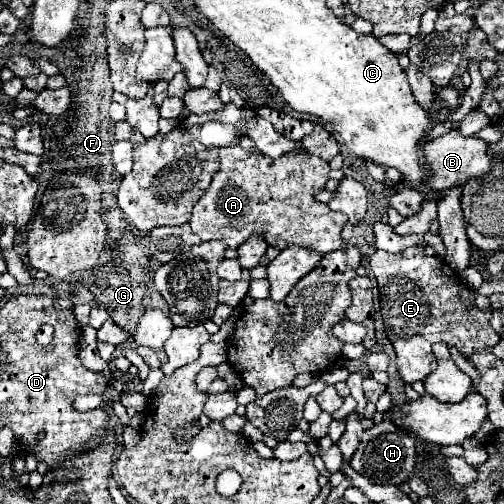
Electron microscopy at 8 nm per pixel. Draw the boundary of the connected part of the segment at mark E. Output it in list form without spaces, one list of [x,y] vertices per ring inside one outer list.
[[[419,243],[417,247],[407,247],[405,251],[393,255],[385,251],[375,251],[369,259],[369,267],[377,279],[379,287],[379,297],[381,297],[381,315],[385,323],[385,333],[395,347],[397,353],[397,371],[403,383],[415,383],[423,381],[429,371],[433,371],[433,353],[431,345],[433,343],[447,343],[453,345],[465,361],[471,363],[471,357],[477,353],[489,353],[497,343],[499,335],[489,327],[489,309],[477,309],[477,307],[463,307],[459,297],[457,297],[457,285],[461,277],[439,257],[427,257],[423,253],[425,243]]]

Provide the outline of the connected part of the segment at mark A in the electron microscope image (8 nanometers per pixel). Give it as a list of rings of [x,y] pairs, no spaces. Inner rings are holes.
[[[239,145],[223,147],[219,151],[219,161],[221,169],[195,203],[189,223],[202,242],[221,241],[237,249],[249,237],[265,233],[267,243],[281,251],[299,245],[325,255],[341,247],[341,229],[347,223],[347,215],[333,213],[327,203],[315,199],[329,181],[327,161],[311,157],[305,151],[291,151],[271,159],[257,149],[243,149]],[[217,229],[225,229],[225,233],[217,233]]]

